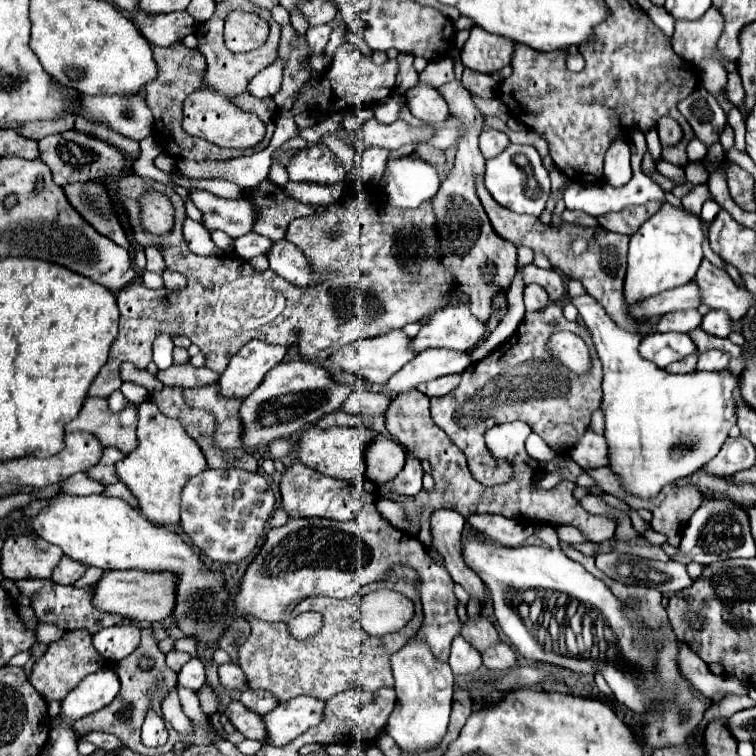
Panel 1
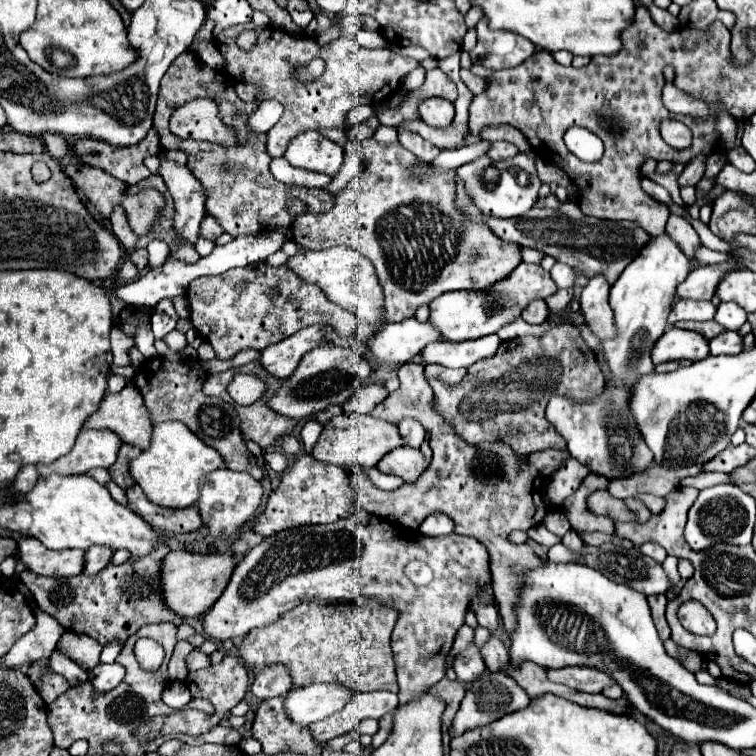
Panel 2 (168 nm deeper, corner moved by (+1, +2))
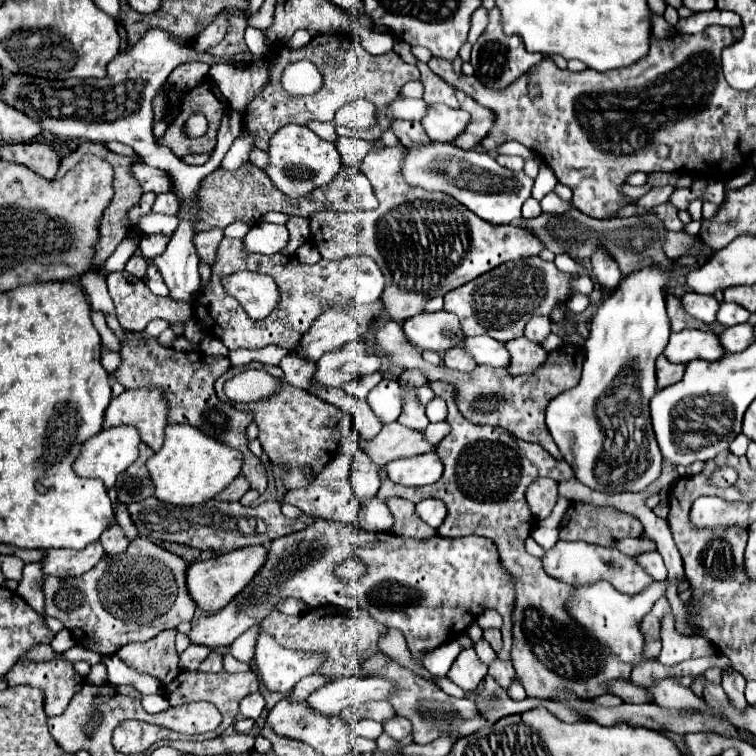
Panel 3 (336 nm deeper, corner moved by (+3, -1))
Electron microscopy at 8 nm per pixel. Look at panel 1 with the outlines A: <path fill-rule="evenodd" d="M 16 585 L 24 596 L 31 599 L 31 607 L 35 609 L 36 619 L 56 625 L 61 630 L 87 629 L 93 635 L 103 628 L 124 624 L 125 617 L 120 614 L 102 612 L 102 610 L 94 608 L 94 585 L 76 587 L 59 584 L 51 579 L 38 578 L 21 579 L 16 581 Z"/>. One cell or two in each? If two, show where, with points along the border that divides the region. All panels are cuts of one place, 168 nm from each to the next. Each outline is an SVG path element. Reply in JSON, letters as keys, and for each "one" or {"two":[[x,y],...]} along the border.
{"A":"one"}

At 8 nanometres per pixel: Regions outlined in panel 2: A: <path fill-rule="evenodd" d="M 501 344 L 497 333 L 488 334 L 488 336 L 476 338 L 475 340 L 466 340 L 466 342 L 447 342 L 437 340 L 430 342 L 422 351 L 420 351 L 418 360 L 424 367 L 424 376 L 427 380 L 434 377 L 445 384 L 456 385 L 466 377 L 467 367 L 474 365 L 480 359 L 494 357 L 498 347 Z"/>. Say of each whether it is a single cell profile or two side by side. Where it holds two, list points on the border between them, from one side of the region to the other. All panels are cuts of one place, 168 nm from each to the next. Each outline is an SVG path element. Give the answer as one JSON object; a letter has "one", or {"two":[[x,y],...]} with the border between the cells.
{"A":{"two":[[424,367],[429,363],[436,363],[446,367],[466,368]]}}

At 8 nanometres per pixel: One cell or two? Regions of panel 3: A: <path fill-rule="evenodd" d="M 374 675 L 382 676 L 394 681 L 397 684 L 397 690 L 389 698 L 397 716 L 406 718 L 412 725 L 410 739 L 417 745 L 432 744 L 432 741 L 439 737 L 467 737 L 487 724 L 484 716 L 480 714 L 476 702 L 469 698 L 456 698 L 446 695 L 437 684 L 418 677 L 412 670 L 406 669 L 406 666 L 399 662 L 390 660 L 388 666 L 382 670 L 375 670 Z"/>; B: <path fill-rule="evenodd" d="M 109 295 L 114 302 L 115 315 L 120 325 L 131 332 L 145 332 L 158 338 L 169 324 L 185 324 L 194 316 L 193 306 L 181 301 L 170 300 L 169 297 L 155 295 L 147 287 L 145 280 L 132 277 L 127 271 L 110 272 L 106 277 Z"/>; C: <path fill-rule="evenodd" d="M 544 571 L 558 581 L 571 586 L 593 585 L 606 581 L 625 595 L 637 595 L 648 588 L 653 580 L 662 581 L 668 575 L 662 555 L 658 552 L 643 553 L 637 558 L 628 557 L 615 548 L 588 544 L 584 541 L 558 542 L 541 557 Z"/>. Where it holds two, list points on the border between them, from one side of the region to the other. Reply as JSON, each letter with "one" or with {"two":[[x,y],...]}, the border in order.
{"A":"one","B":{"two":[[169,323],[164,318],[154,318],[145,327],[145,331]]},"C":{"two":[[635,558],[635,561],[653,579]]}}

